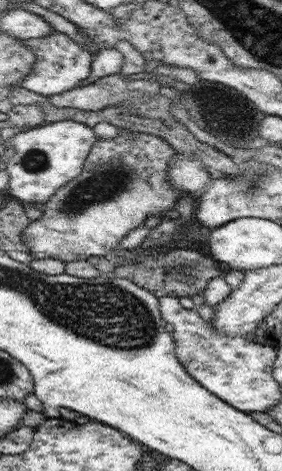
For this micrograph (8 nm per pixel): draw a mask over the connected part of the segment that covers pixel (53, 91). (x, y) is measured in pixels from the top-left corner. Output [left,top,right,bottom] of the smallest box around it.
[21,32,93,97]

